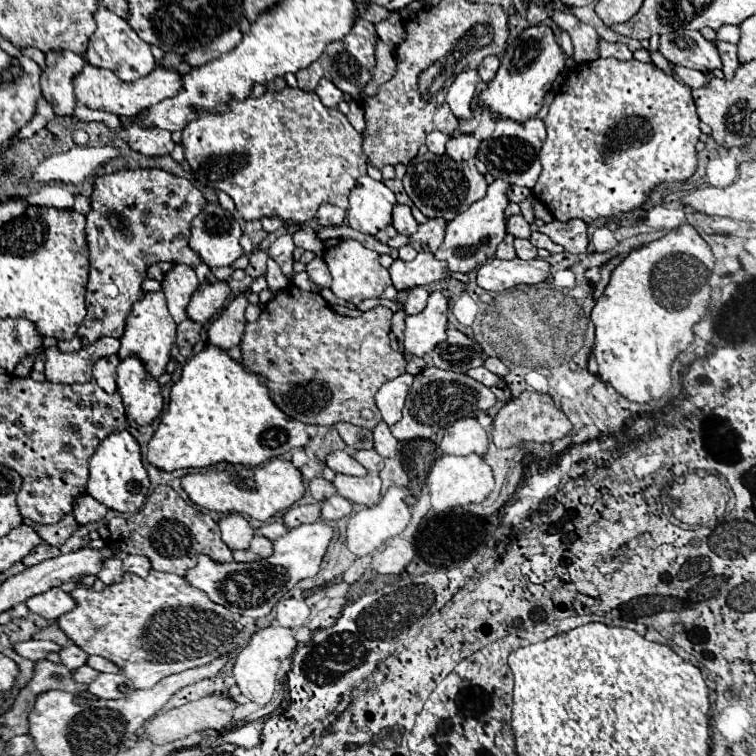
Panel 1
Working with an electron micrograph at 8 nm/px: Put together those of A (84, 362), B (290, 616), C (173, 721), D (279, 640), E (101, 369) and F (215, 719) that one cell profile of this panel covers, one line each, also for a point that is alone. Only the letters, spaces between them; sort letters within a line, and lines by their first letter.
A
B
C F
D
E

